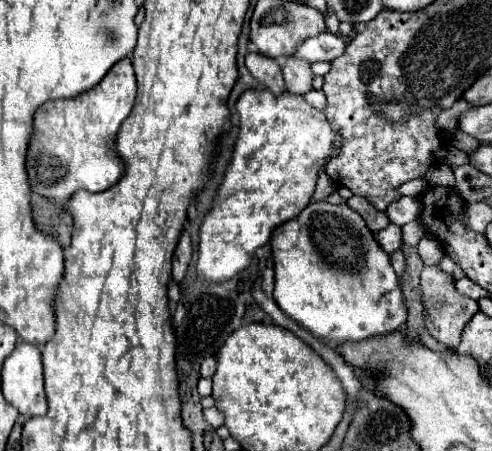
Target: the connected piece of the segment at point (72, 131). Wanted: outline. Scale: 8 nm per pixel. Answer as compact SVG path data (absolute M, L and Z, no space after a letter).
M130 58L118 60L104 80L96 84L96 88L90 88L88 92L82 92L80 96L74 96L72 100L50 100L48 104L42 104L34 112L34 130L28 142L28 154L26 154L26 172L30 190L48 196L48 200L60 200L64 204L76 190L88 190L88 192L102 192L118 182L120 174L124 172L124 164L118 158L114 150L114 138L122 124L122 120L130 114L136 100L136 76Z

